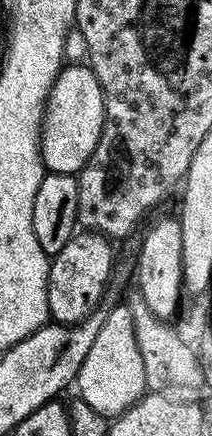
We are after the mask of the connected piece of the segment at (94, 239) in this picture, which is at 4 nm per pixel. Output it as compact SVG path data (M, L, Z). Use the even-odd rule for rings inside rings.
M87 230L77 231L75 236L58 250L58 254L51 257L48 265L48 314L55 323L61 326L77 324L86 319L95 308L101 307L100 299L108 288L108 279L112 276L112 244L107 236Z

